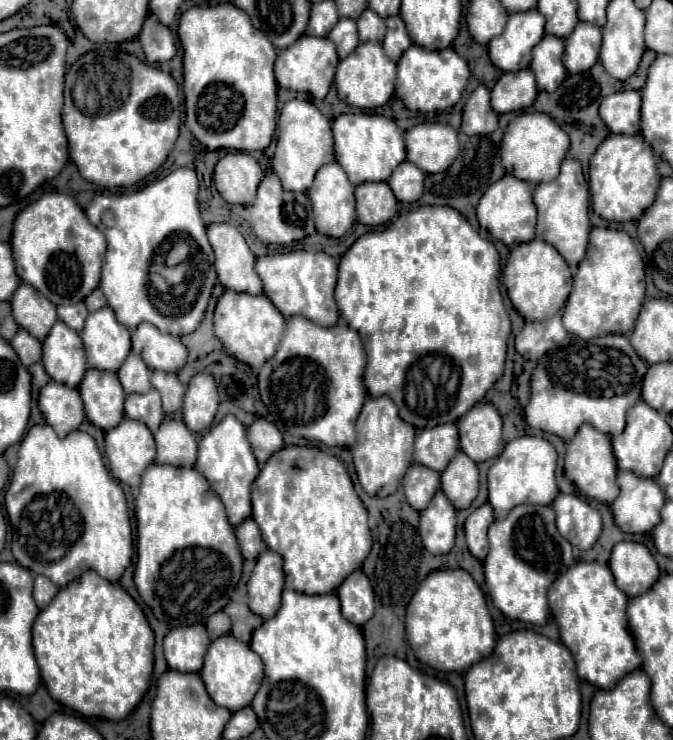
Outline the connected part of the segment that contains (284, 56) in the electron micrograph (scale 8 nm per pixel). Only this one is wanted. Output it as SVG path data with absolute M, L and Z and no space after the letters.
M304 34L300 36L300 40L296 40L296 44L278 52L274 72L276 72L276 82L280 88L306 92L314 98L324 98L332 86L336 66L338 66L338 56L336 56L336 46L332 44L332 40Z

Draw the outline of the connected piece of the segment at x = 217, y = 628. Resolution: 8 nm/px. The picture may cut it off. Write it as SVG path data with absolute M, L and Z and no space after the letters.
M216 612L212 614L208 620L206 620L206 628L208 628L208 634L212 640L224 636L230 632L230 618L224 614L224 612Z

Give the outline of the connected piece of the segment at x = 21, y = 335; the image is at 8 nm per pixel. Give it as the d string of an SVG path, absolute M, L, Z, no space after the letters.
M18 330L18 334L10 340L12 348L16 348L16 354L20 356L20 362L24 366L32 366L40 362L42 358L42 344L26 330Z

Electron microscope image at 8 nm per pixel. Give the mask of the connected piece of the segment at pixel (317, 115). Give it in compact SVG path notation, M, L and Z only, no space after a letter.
M290 100L280 110L278 118L278 144L272 158L272 170L282 186L292 192L306 192L320 166L334 160L334 144L330 120L308 100Z

